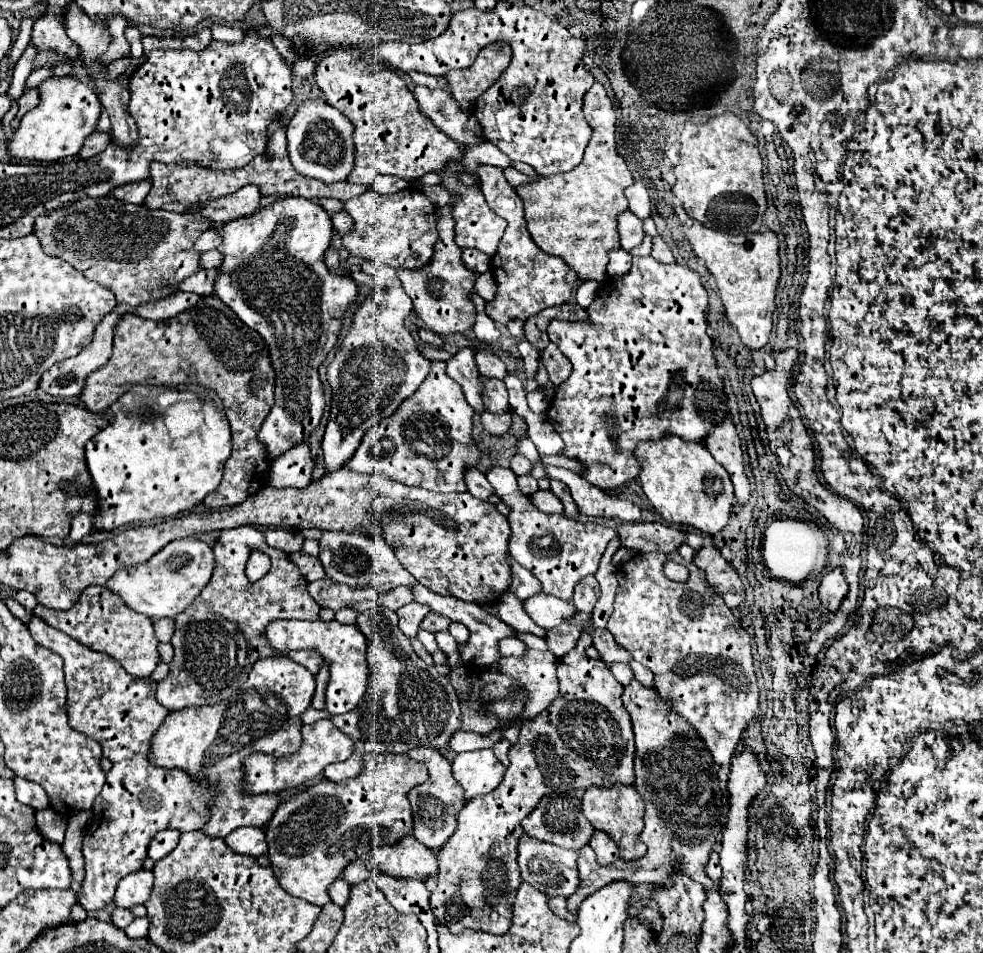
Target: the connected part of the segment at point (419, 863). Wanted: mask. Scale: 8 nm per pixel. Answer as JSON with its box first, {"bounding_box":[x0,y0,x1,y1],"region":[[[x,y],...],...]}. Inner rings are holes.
{"bounding_box":[372,835,436,881],"region":[[[406,835],[406,839],[398,841],[392,847],[378,847],[372,851],[372,863],[380,871],[396,879],[420,879],[426,881],[432,877],[436,867],[436,855],[426,845],[418,843],[414,835]]]}

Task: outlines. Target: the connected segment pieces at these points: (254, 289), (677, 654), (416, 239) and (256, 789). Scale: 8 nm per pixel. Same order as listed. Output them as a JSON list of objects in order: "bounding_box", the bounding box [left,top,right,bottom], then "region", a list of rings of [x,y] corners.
[{"bounding_box":[214,197,358,461],"region":[[[306,197],[278,199],[276,203],[258,209],[250,217],[242,217],[222,225],[220,235],[222,243],[218,245],[218,251],[224,253],[224,261],[220,265],[222,275],[214,285],[214,295],[220,297],[248,327],[254,327],[264,337],[270,347],[272,367],[276,371],[274,407],[258,433],[258,441],[266,449],[266,457],[274,461],[294,445],[304,443],[306,437],[320,423],[326,403],[322,381],[318,379],[318,367],[336,343],[342,315],[356,299],[358,289],[352,279],[328,271],[324,263],[324,253],[330,247],[332,221],[322,205]]]},{"bounding_box":[608,551,758,767],"region":[[[674,551],[670,555],[664,553],[648,553],[646,557],[638,555],[636,559],[630,559],[618,567],[616,571],[618,589],[614,611],[608,621],[608,631],[638,663],[654,671],[656,675],[654,685],[658,689],[658,695],[674,709],[676,715],[686,719],[696,729],[696,733],[712,753],[714,763],[726,767],[730,765],[730,757],[736,749],[736,743],[740,741],[744,727],[750,723],[754,711],[758,709],[758,685],[752,667],[752,647],[750,647],[752,639],[740,627],[734,611],[728,609],[722,597],[718,597],[712,591],[712,587],[706,581],[706,575],[702,575],[702,569],[686,561],[690,579],[684,583],[676,583],[670,581],[662,571],[662,565],[668,559],[684,563],[680,553]]]},{"bounding_box":[342,187,438,271],"region":[[[406,187],[392,195],[368,189],[366,193],[346,201],[344,209],[354,219],[354,229],[342,237],[342,245],[350,251],[350,255],[410,271],[424,269],[430,263],[434,243],[438,241],[436,205],[420,189]]]},{"bounding_box":[244,719,354,793],"region":[[[322,719],[312,725],[304,725],[302,737],[304,737],[302,747],[298,749],[298,753],[294,753],[288,759],[274,759],[274,757],[266,757],[262,753],[254,753],[250,759],[246,759],[246,763],[244,763],[246,777],[244,779],[246,779],[250,793],[282,793],[288,787],[302,785],[306,779],[320,775],[326,765],[346,761],[354,753],[354,741],[348,735],[344,735],[342,731],[338,731],[338,727],[334,727],[332,721]]]}]

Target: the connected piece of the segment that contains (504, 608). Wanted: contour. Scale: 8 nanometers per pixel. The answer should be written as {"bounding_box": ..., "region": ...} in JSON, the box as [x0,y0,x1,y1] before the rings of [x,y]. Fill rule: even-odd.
{"bounding_box":[498,591,546,637],"region":[[[506,591],[500,599],[498,599],[498,617],[508,623],[510,627],[514,627],[518,633],[534,633],[538,637],[546,637],[546,629],[538,627],[524,611],[520,599],[516,595],[512,595],[510,591]]]}

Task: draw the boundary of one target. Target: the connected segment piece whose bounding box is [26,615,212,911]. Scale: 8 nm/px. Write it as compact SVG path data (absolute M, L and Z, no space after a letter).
M32 615L32 619L26 625L38 645L58 653L64 659L64 673L66 673L66 687L68 687L66 713L68 713L70 727L96 739L102 745L104 757L108 757L112 761L112 769L106 775L106 783L102 787L100 801L94 803L94 817L86 829L84 841L82 841L84 881L80 883L80 891L76 891L76 903L82 909L86 909L86 911L104 909L114 901L114 889L116 889L118 881L122 877L126 877L128 873L142 869L144 859L148 857L148 845L158 831L178 829L184 833L184 831L196 831L196 827L202 827L204 813L210 805L212 795L206 789L206 783L196 783L184 771L158 769L148 761L150 739L156 733L156 729L164 723L166 715L170 713L166 707L162 707L156 701L156 697L154 697L156 683L152 679L132 677L110 655L96 653L88 647L82 647L82 643L66 637L62 631L58 631L54 627L46 625L36 615Z

